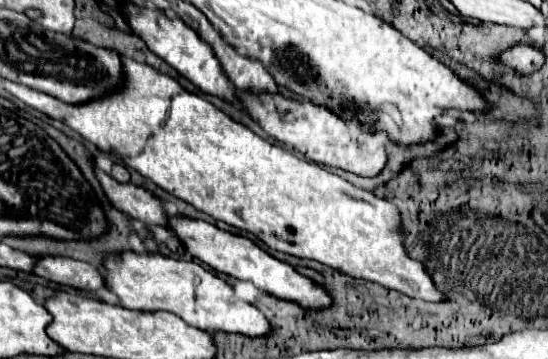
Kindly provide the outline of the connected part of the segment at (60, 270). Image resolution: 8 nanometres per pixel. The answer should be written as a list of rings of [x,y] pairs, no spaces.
[[[41,257],[37,259],[33,273],[47,281],[81,291],[97,291],[105,287],[103,275],[93,265],[67,257]]]

